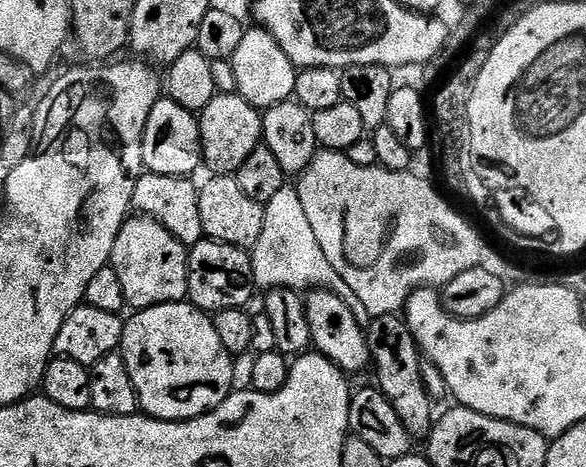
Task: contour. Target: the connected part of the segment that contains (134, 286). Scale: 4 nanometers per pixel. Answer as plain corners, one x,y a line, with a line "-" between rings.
130,218
125,221
111,250
109,264
123,286
125,303
140,310
156,304
175,304
189,294
189,258
186,245
152,218

